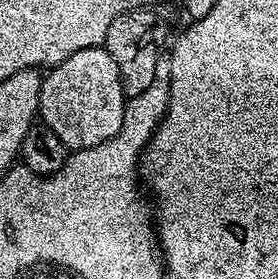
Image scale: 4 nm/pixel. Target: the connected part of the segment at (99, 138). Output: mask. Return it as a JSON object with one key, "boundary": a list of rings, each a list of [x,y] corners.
{"boundary":[[[102,46],[85,48],[76,50],[76,54],[64,58],[64,62],[54,65],[42,76],[38,116],[41,123],[45,124],[48,130],[52,130],[52,134],[56,134],[60,142],[64,142],[66,149],[91,148],[108,142],[108,138],[118,133],[124,122],[127,99],[126,91],[122,89],[120,70],[116,70],[116,62],[112,62],[112,54],[108,54]]]}

